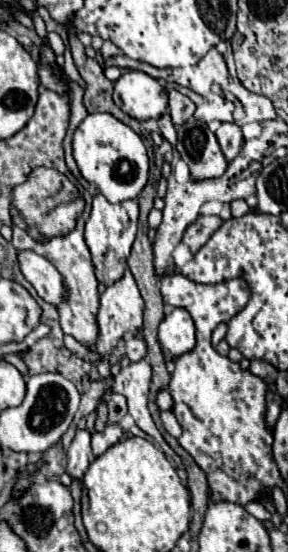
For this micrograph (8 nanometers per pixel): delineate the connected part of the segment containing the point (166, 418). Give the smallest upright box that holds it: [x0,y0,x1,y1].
[160,411,182,439]

